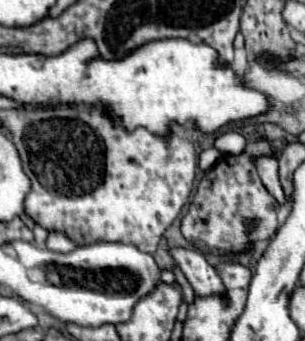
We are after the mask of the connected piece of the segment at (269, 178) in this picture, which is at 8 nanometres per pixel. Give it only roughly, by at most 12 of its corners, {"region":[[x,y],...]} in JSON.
{"region":[[254,157],[264,187],[286,203],[276,157]]}

